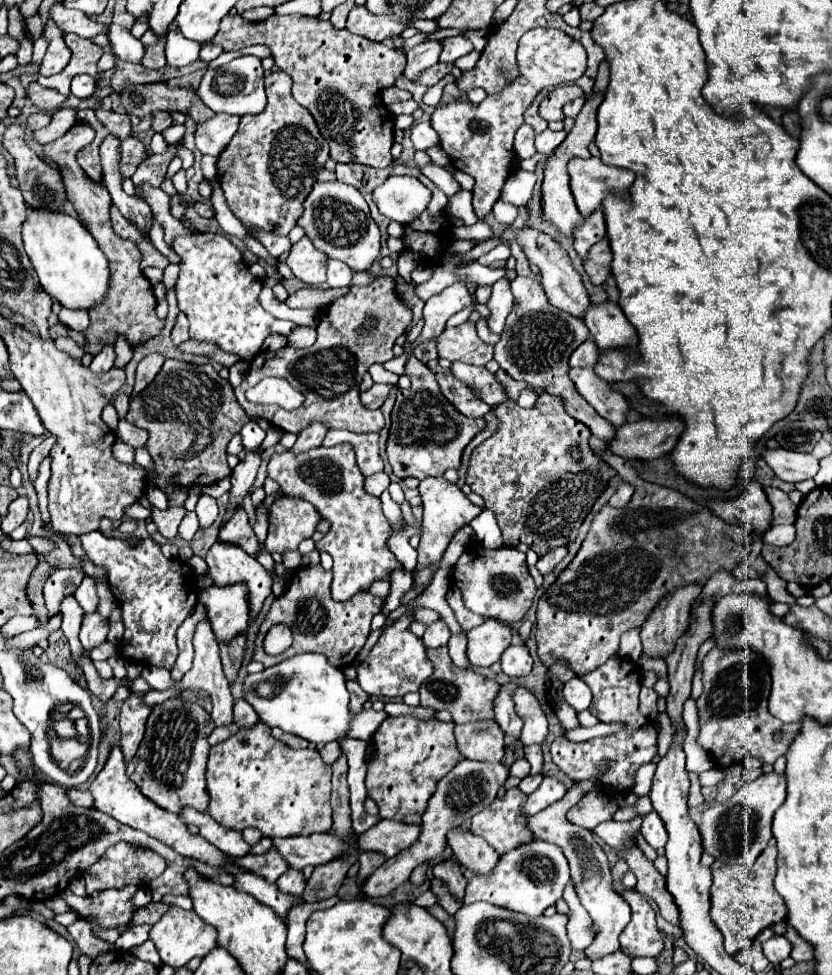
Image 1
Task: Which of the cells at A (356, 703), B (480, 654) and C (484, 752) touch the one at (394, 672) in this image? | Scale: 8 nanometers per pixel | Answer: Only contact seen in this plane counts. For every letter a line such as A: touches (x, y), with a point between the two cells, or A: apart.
A: touches (362, 687)
B: apart
C: apart

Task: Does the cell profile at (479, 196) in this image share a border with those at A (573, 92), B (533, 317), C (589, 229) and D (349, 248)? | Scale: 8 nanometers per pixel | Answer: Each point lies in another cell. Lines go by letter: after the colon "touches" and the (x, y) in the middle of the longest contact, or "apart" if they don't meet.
A: touches (562, 84)
B: apart
C: apart
D: apart

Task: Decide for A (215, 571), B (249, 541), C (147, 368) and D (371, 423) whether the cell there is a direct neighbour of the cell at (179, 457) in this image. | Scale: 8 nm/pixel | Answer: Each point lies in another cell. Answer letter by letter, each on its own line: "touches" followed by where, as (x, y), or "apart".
A: apart
B: apart
C: touches (152, 381)
D: touches (240, 405)

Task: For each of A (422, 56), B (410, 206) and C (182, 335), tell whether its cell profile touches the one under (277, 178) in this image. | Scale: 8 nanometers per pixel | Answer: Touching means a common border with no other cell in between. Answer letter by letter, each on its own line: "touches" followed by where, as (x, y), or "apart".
A: apart
B: apart
C: apart

